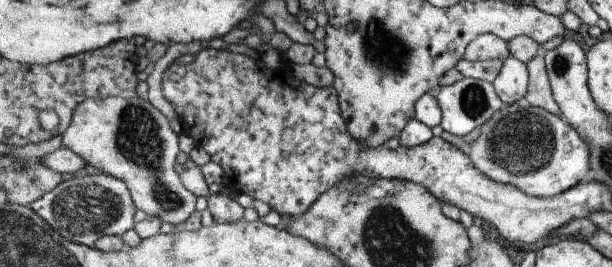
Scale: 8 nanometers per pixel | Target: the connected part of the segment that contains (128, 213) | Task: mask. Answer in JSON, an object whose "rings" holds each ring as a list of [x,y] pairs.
{"rings":[[[95,173],[91,177],[87,175],[63,181],[53,193],[47,193],[33,203],[31,209],[55,225],[55,229],[59,229],[59,233],[69,241],[95,249],[101,237],[121,237],[129,229],[135,229],[135,213],[139,207],[135,205],[133,193],[125,181],[107,173]]]}

